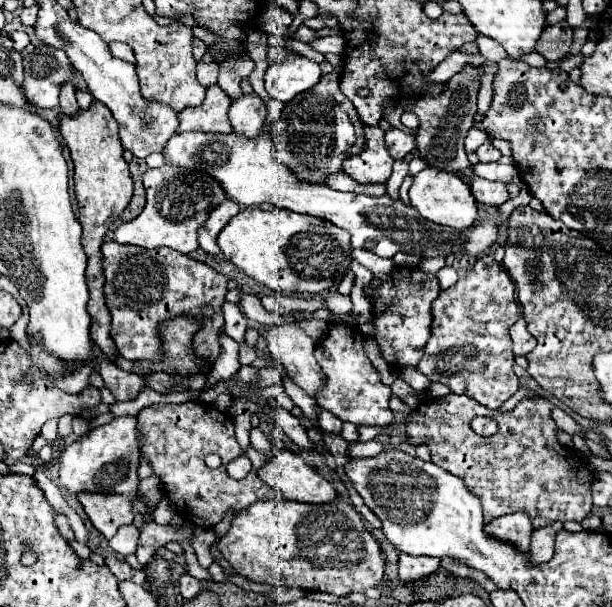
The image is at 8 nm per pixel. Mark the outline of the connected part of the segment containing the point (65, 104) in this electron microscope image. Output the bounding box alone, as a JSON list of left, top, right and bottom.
[59,82,79,116]

